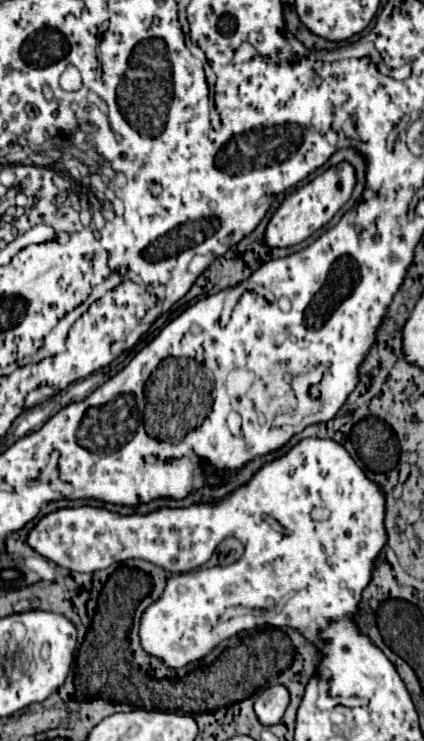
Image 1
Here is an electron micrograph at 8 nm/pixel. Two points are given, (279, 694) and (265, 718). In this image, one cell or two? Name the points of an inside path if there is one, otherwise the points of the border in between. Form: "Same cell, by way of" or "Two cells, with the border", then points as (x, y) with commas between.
Same cell, by way of (271, 706)

